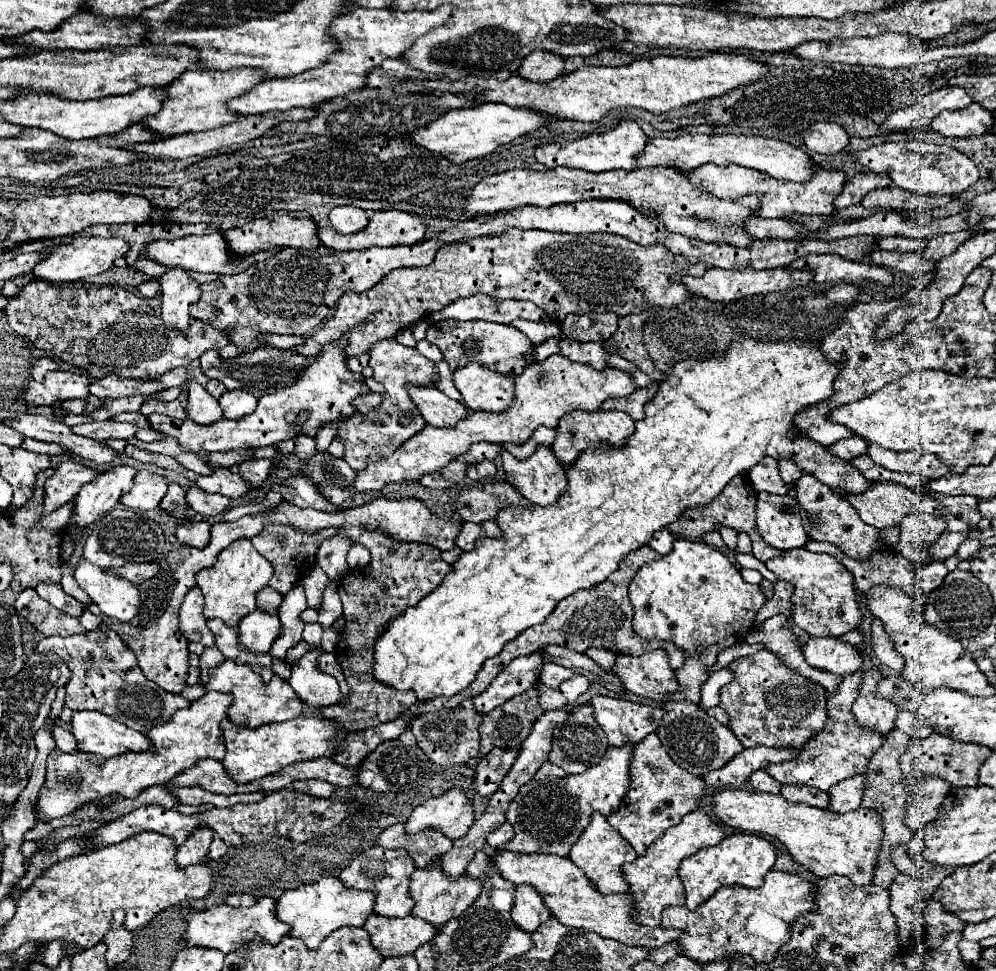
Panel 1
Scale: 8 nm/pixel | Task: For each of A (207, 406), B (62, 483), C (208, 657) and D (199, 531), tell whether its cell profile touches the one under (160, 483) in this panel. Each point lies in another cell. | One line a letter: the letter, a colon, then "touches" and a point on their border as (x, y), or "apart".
A: apart
B: apart
C: apart
D: apart

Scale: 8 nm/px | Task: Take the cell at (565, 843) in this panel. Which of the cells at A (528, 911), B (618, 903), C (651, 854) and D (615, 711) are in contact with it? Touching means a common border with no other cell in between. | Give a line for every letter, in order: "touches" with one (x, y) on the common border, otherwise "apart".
A: apart
B: touches (533, 852)
C: apart
D: touches (621, 746)

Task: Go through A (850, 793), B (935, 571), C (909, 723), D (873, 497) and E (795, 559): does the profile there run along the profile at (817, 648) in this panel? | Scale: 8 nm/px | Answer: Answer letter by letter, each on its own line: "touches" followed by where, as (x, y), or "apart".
A: apart
B: apart
C: apart
D: apart
E: touches (825, 635)

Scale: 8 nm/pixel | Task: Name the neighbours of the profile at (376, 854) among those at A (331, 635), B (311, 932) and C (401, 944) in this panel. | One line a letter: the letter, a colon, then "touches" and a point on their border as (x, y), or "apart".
A: apart
B: touches (360, 890)
C: touches (390, 917)

